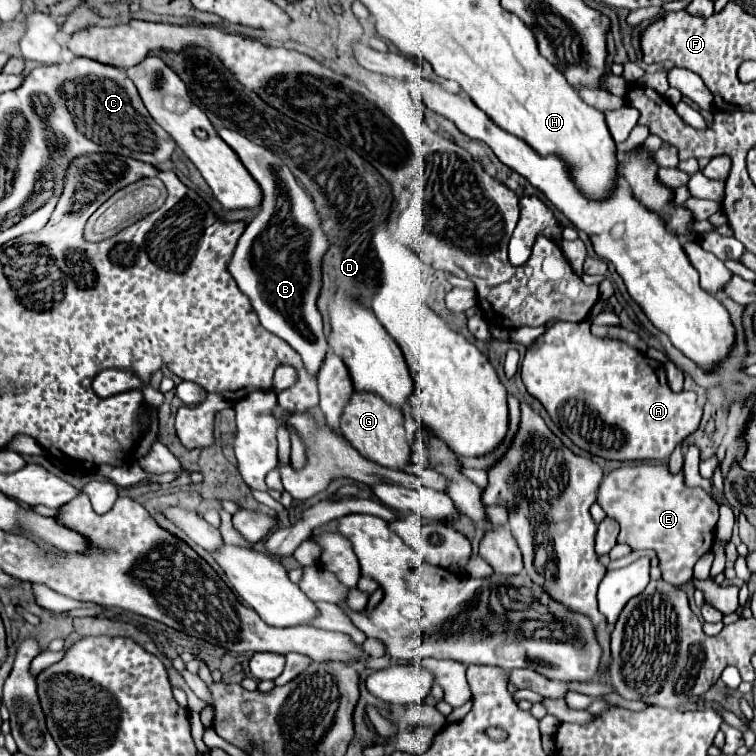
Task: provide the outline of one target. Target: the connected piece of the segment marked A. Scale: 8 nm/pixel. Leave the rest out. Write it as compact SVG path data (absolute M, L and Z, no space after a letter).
M556 321L550 325L550 329L546 329L546 333L542 333L526 351L524 361L522 361L522 381L528 389L530 395L534 395L536 399L540 399L540 403L546 407L548 415L552 417L552 421L562 429L562 433L566 437L572 439L574 445L578 445L580 449L596 455L596 457L604 457L604 459L614 459L614 461L642 461L642 459L650 459L650 461L666 461L670 457L670 453L688 437L692 435L700 421L702 421L702 407L698 405L698 397L694 391L682 391L682 393L674 393L668 383L666 383L666 373L664 373L664 365L646 357L644 353L640 353L634 347L628 347L626 343L618 341L618 339L602 339L602 337L594 337L588 331L588 321L582 323L564 323L564 321Z

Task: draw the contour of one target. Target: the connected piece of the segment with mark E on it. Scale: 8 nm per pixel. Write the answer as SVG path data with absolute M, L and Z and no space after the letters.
M648 462L630 463L610 471L598 489L598 503L606 511L608 517L620 523L618 543L626 543L632 549L656 549L662 569L662 579L672 585L682 585L692 579L694 563L710 551L714 541L714 527L718 521L718 503L700 487L686 487L682 473L670 475L668 465L664 463L652 464Z

